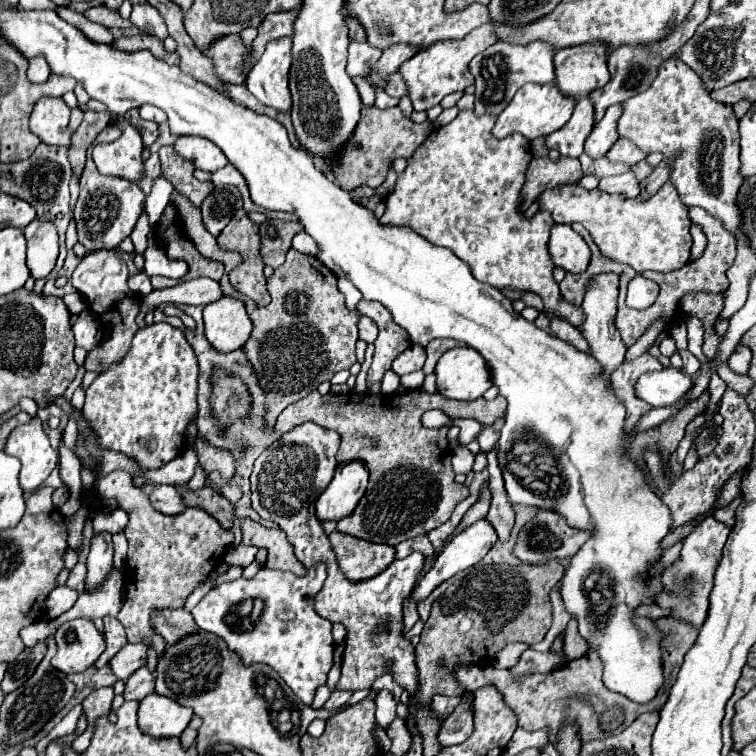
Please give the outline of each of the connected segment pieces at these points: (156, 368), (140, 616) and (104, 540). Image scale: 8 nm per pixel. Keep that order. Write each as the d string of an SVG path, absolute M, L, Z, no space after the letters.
M164 322L140 328L124 360L100 374L86 390L82 418L96 436L96 446L102 450L115 450L136 460L142 470L156 470L168 464L176 458L176 454L180 454L180 450L186 448L184 430L196 416L196 378L198 362L194 350L178 328Z
M115 470L107 476L97 478L94 485L96 495L101 499L113 498L118 502L118 508L128 512L128 524L124 528L124 534L128 538L128 570L126 570L126 582L124 582L124 606L118 612L120 624L126 628L128 642L142 642L156 650L156 654L164 654L166 642L164 638L152 628L152 614L164 608L180 608L184 606L186 598L192 594L192 590L210 574L214 572L226 554L226 550L234 544L234 534L226 532L200 508L188 508L188 512L182 512L180 516L164 516L156 512L150 504L150 498L132 486L130 476L124 470Z
M102 532L92 538L86 568L88 574L86 574L84 592L94 592L102 586L106 576L112 572L112 534Z

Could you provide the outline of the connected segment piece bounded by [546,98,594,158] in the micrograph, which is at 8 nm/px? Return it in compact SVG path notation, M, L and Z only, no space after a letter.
M582 98L576 104L570 122L560 130L552 132L546 144L548 148L558 150L562 156L578 158L584 152L584 142L592 132L592 126L594 126L594 104L590 102L590 98Z

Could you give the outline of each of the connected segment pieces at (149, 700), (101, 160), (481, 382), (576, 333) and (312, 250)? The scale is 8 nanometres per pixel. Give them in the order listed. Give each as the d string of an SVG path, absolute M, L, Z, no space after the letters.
M160 694L146 696L138 708L138 728L156 740L180 736L186 730L190 718L192 708L184 708Z
M118 118L116 124L124 128L124 134L116 142L110 142L106 146L94 146L94 162L98 170L106 176L120 176L128 182L138 182L146 174L142 158L142 138L136 128L124 118Z
M470 346L448 350L434 372L438 392L454 400L476 400L492 386L486 360Z
M550 318L550 324L552 324L552 330L556 336L560 336L562 340L568 340L574 348L582 350L582 352L588 352L588 342L584 340L584 336L580 336L580 330L572 328L566 320L560 320L560 318Z
M306 232L296 234L296 238L292 242L292 248L298 250L298 252L302 252L302 254L310 254L310 256L318 256L318 252L320 252L316 240L312 236L308 236Z

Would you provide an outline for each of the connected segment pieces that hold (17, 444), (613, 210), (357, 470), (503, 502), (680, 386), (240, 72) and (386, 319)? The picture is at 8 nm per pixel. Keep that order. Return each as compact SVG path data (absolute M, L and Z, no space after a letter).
M38 418L16 428L8 438L4 452L18 456L22 462L20 486L24 492L34 492L40 488L50 472L58 466L58 452L50 446L50 440Z
M666 182L646 202L626 198L624 194L608 194L602 190L584 190L580 184L564 184L546 190L538 198L540 210L548 210L556 224L580 222L590 234L602 256L642 270L672 272L682 268L690 258L690 218L688 206L682 204L672 182Z
M360 460L338 464L332 482L316 500L316 516L322 522L346 518L358 506L366 486L368 470Z
M494 448L488 454L488 472L490 472L490 486L488 488L492 492L492 502L490 502L490 510L486 514L486 520L494 524L498 538L504 542L504 540L508 540L510 530L514 526L514 512L512 512L510 500L504 492L504 480L502 480L502 472L498 468L496 452L498 452L498 448Z
M664 368L660 372L648 372L636 382L636 394L654 408L678 404L694 386L690 374L676 368Z
M224 36L204 52L206 56L212 56L216 74L226 80L228 84L244 84L246 72L244 60L248 58L248 48L242 44L242 38L236 36Z
M360 300L358 302L358 312L372 318L378 326L378 338L374 342L376 350L374 350L374 362L368 370L368 386L372 384L378 384L382 382L382 376L386 370L390 370L392 366L392 360L402 354L406 348L410 348L410 340L408 340L408 332L404 332L404 328L400 328L398 324L392 322L392 316L390 312L382 306L382 304L376 304L376 302L370 302L370 300Z

